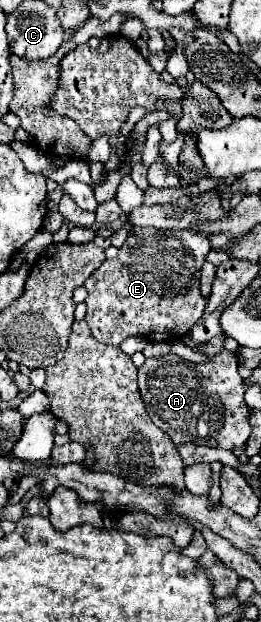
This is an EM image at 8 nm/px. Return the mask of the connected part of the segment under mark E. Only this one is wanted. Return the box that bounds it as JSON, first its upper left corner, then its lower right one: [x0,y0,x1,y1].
[84,226,210,346]

